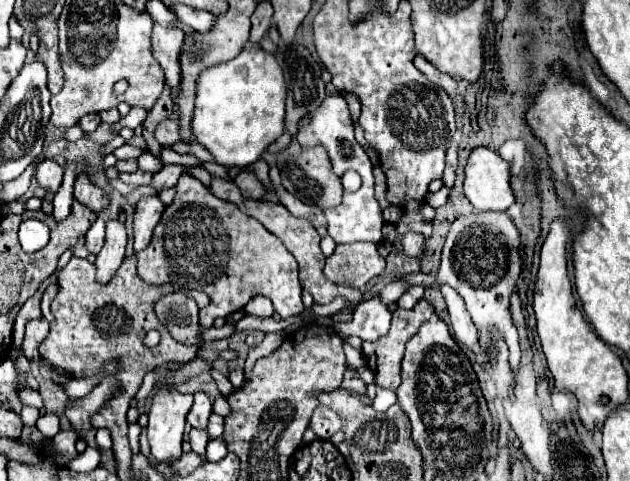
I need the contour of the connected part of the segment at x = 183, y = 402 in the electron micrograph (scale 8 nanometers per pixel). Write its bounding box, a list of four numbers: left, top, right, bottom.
[147,389,193,463]

